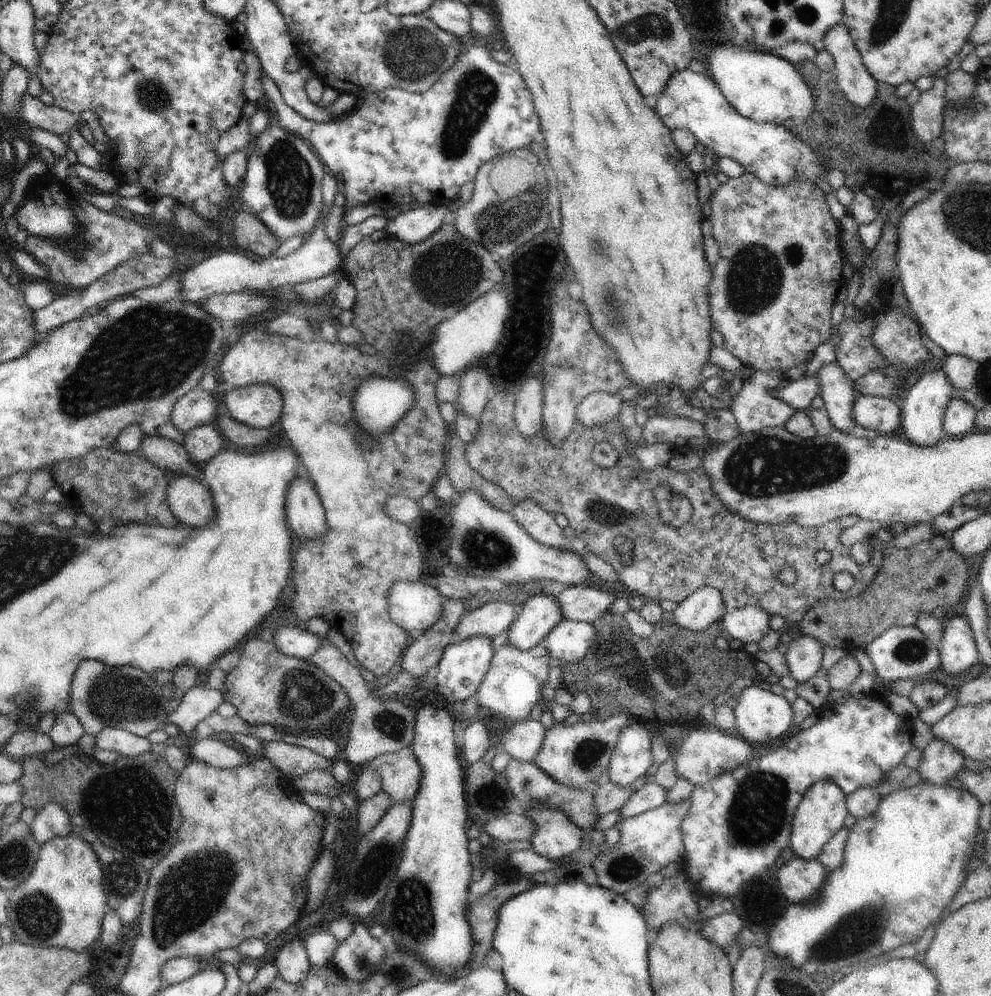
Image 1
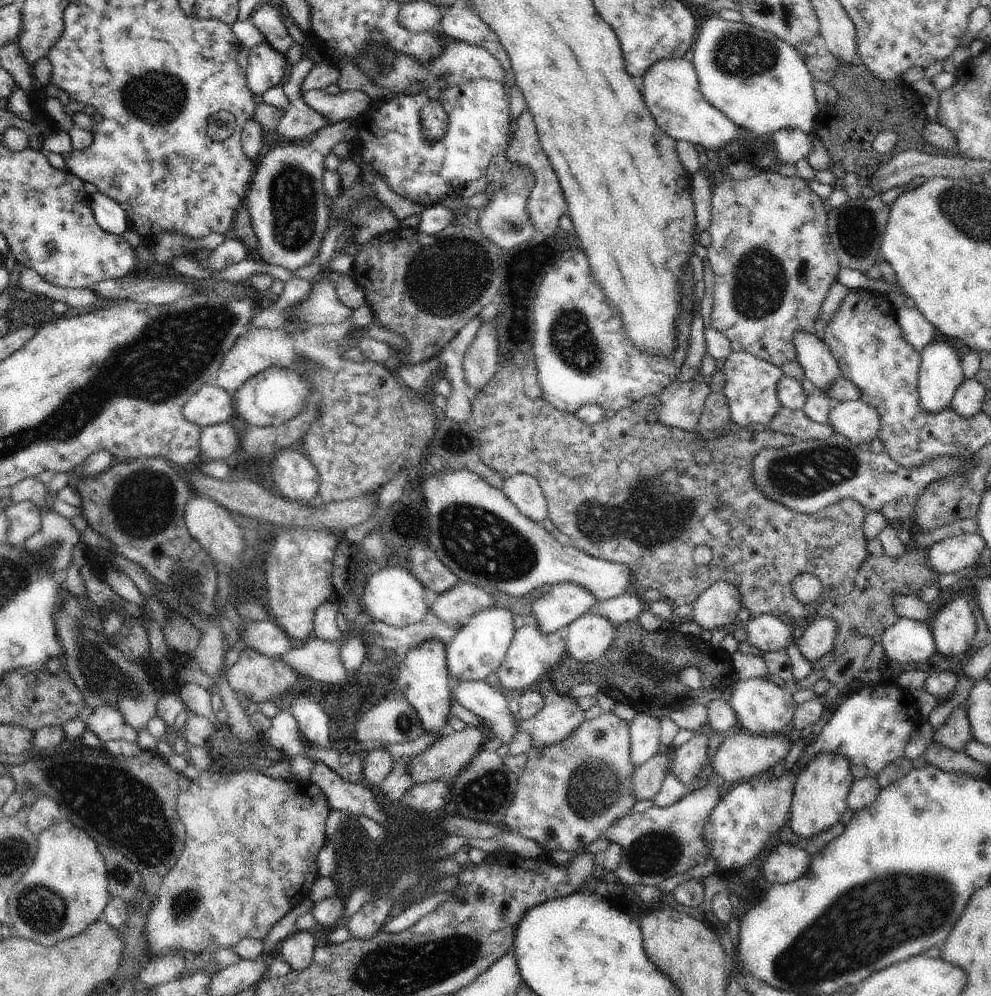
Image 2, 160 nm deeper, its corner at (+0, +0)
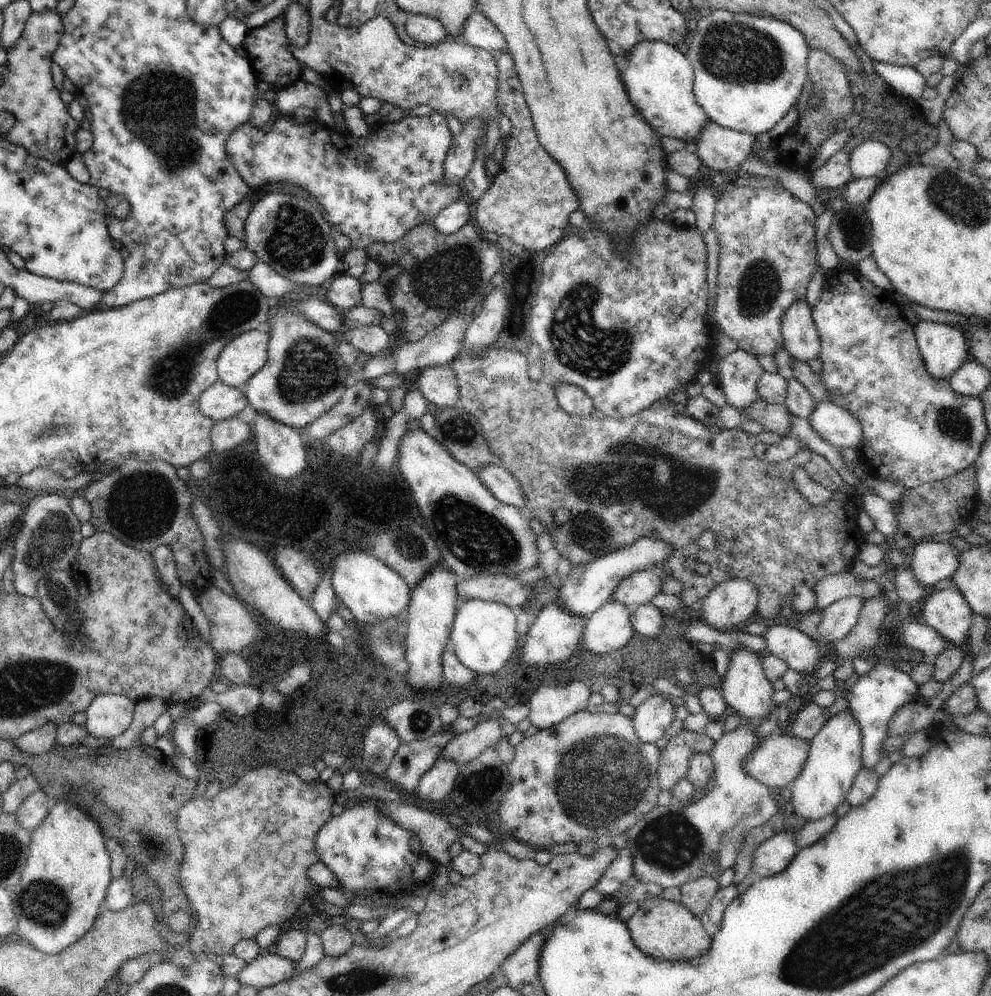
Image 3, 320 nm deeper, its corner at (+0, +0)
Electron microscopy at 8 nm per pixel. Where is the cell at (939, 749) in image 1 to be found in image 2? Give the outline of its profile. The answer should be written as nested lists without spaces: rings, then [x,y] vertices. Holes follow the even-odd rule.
[[[966,705],[954,708],[942,727],[934,732],[934,740],[953,749],[962,749],[973,738],[972,723]]]

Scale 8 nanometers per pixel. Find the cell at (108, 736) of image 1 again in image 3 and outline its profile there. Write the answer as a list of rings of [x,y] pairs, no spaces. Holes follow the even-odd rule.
[[[104,693],[96,696],[85,710],[89,734],[108,739],[120,736],[133,721],[135,703],[124,695]]]

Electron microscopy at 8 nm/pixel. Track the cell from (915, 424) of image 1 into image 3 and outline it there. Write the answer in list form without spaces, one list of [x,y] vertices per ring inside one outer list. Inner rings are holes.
[[[921,320],[914,330],[920,354],[932,376],[948,381],[970,358],[968,338],[958,326]]]

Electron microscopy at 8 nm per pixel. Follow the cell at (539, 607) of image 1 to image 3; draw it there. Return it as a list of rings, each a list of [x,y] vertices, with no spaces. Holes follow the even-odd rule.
[[[652,537],[639,538],[635,543],[623,546],[612,554],[574,567],[563,580],[559,597],[554,601],[571,613],[589,618],[593,612],[610,600],[614,591],[627,576],[638,571],[661,569],[674,551],[673,544],[668,541]]]

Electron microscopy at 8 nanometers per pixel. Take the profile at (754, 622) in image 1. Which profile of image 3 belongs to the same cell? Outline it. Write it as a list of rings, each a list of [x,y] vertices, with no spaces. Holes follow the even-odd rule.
[[[788,624],[767,628],[764,638],[770,655],[783,660],[788,669],[802,674],[809,673],[806,676],[812,678],[816,668],[820,667],[820,661],[824,660],[819,646],[808,635]]]

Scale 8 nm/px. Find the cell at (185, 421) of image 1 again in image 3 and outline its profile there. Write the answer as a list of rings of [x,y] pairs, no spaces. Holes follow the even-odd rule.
[[[218,378],[200,397],[199,409],[216,422],[248,415],[250,404],[245,393],[244,389],[224,384]]]

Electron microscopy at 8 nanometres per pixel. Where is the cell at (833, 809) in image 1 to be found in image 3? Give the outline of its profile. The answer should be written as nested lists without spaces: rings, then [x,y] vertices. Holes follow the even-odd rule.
[[[841,703],[837,706],[822,727],[822,730],[811,740],[811,749],[806,759],[803,773],[793,784],[793,807],[798,816],[815,821],[835,812],[836,806],[846,800],[852,783],[863,767],[862,731],[860,723]]]

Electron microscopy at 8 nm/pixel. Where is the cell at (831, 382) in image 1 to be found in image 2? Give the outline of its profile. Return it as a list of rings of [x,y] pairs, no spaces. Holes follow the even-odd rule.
[[[802,329],[793,334],[793,343],[796,360],[801,364],[805,378],[812,382],[817,392],[825,394],[825,390],[841,376],[832,351],[815,332]]]

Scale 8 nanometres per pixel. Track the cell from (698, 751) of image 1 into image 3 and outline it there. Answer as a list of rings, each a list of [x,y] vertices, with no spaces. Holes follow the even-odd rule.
[[[790,732],[765,738],[761,745],[745,759],[748,774],[770,788],[793,786],[803,773],[810,754],[811,742],[796,738]]]

